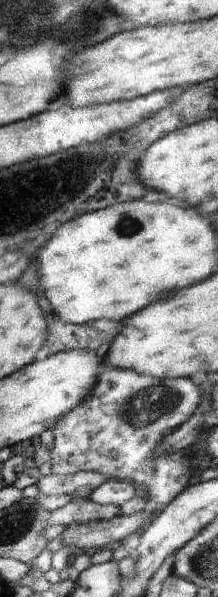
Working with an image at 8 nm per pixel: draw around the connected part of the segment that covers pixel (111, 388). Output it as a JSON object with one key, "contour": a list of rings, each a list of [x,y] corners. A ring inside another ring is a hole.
{"contour":[[[103,367],[95,377],[95,382],[91,390],[88,390],[86,397],[74,409],[68,410],[52,430],[54,434],[53,449],[50,450],[52,473],[72,475],[79,471],[100,472],[109,479],[129,481],[133,485],[147,485],[148,490],[141,494],[150,503],[170,503],[195,480],[195,474],[186,457],[183,457],[182,451],[172,455],[157,455],[156,448],[175,428],[180,427],[193,416],[199,399],[198,386],[189,378],[158,379],[137,374],[131,369]]]}

